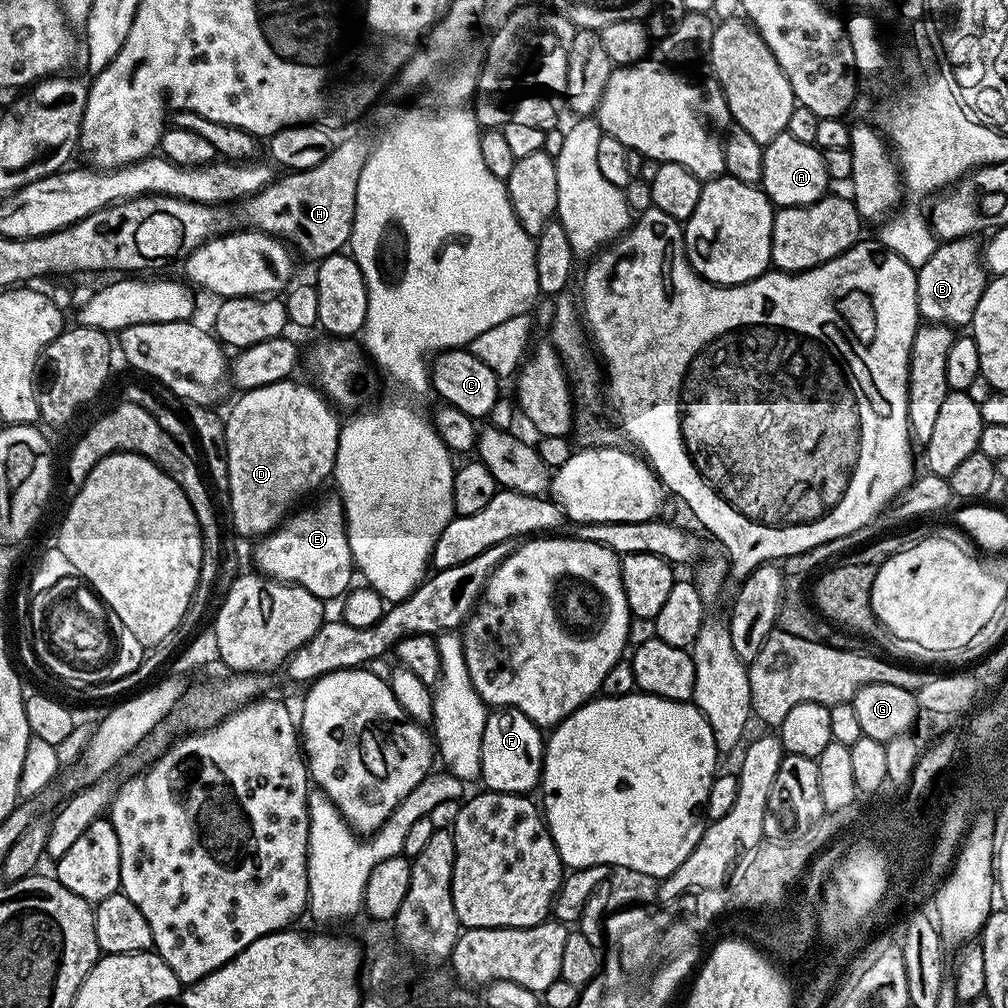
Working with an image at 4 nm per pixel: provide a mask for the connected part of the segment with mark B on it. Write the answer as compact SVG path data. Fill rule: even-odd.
M972 236L961 240L946 240L937 243L934 254L926 258L926 266L916 269L916 293L921 321L930 324L971 325L978 298L986 290L990 273L984 267L981 241Z

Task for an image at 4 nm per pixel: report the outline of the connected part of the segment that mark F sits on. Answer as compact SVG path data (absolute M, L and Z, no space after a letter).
M516 708L489 711L482 733L479 779L484 780L483 787L490 792L531 793L544 770L545 743L541 728Z

